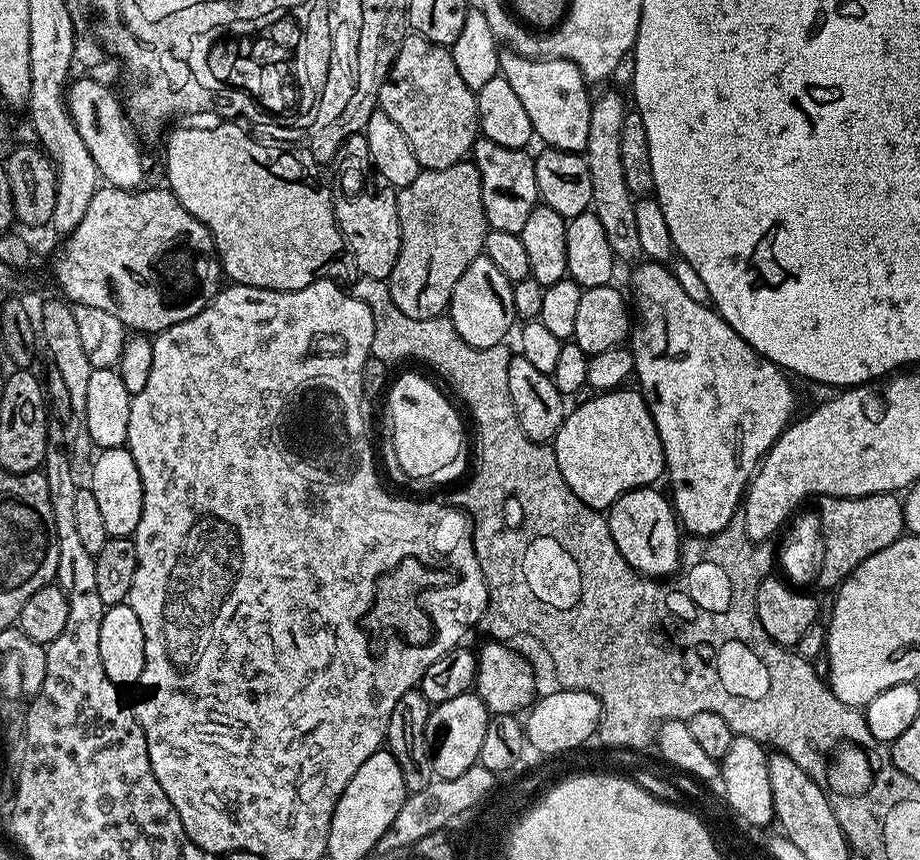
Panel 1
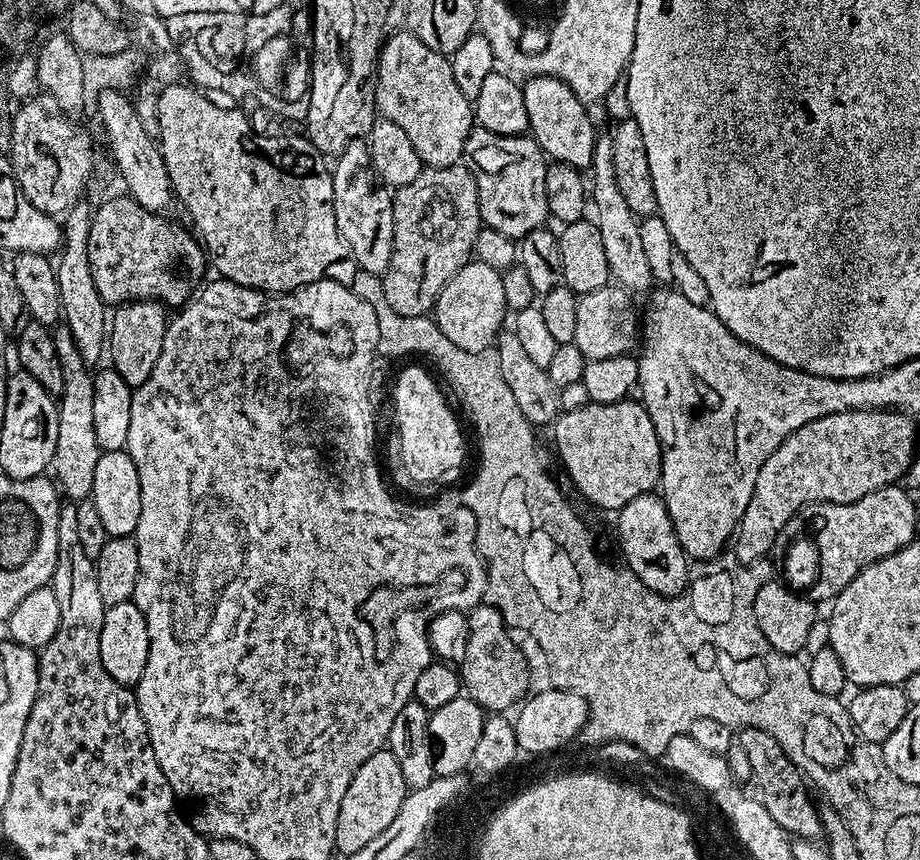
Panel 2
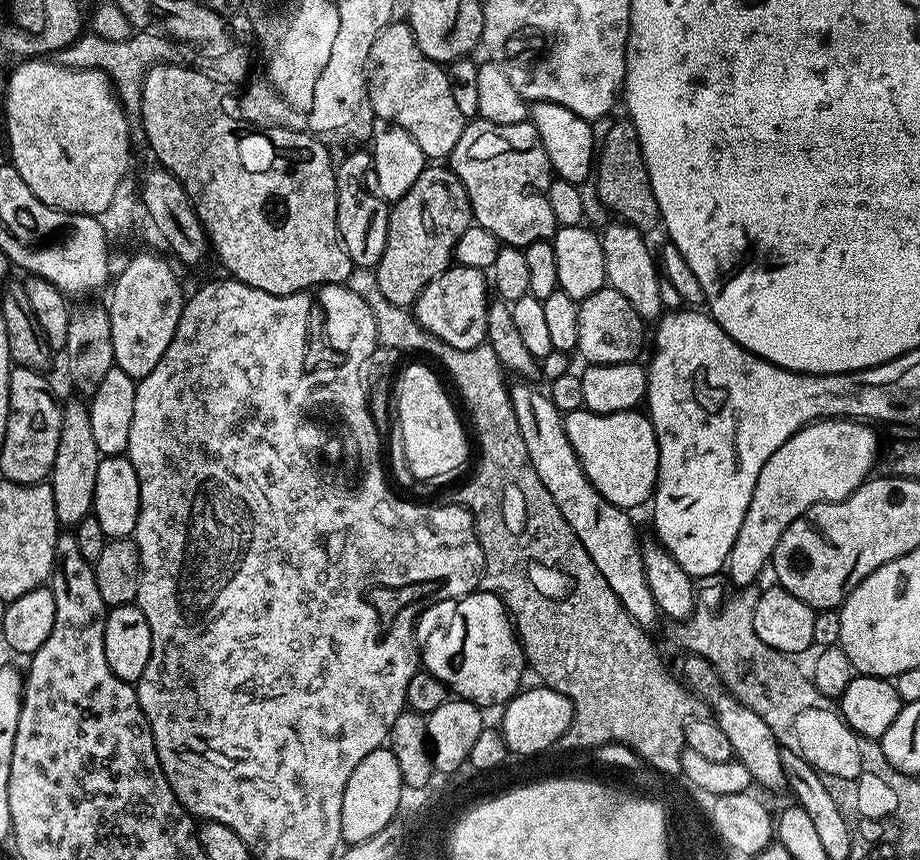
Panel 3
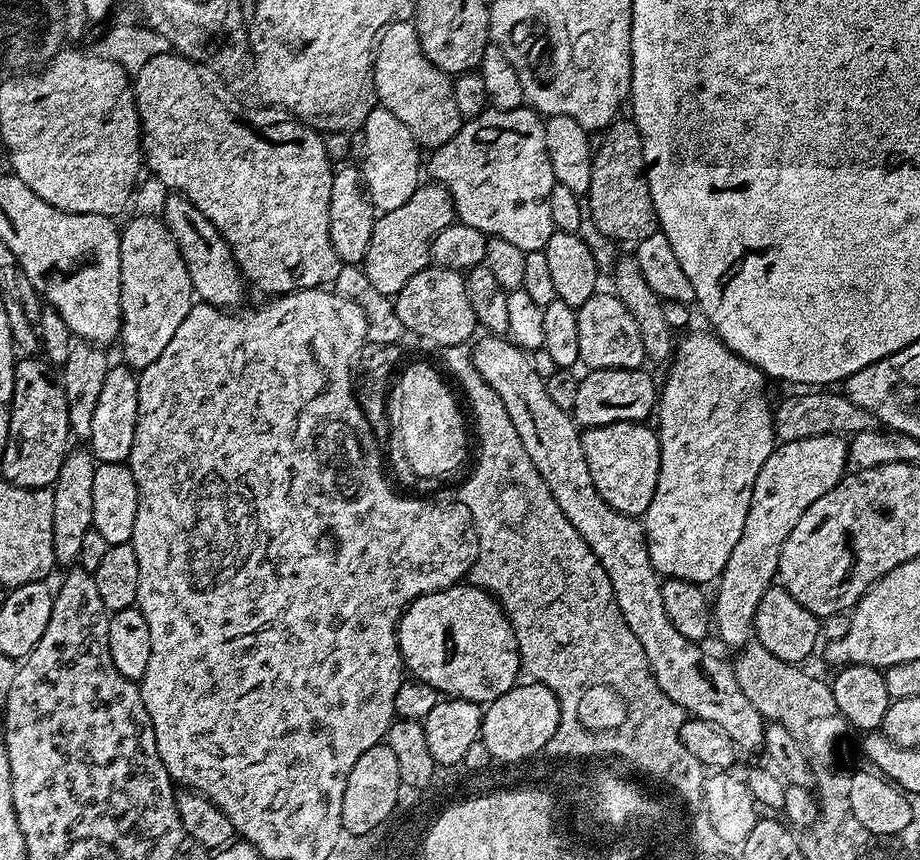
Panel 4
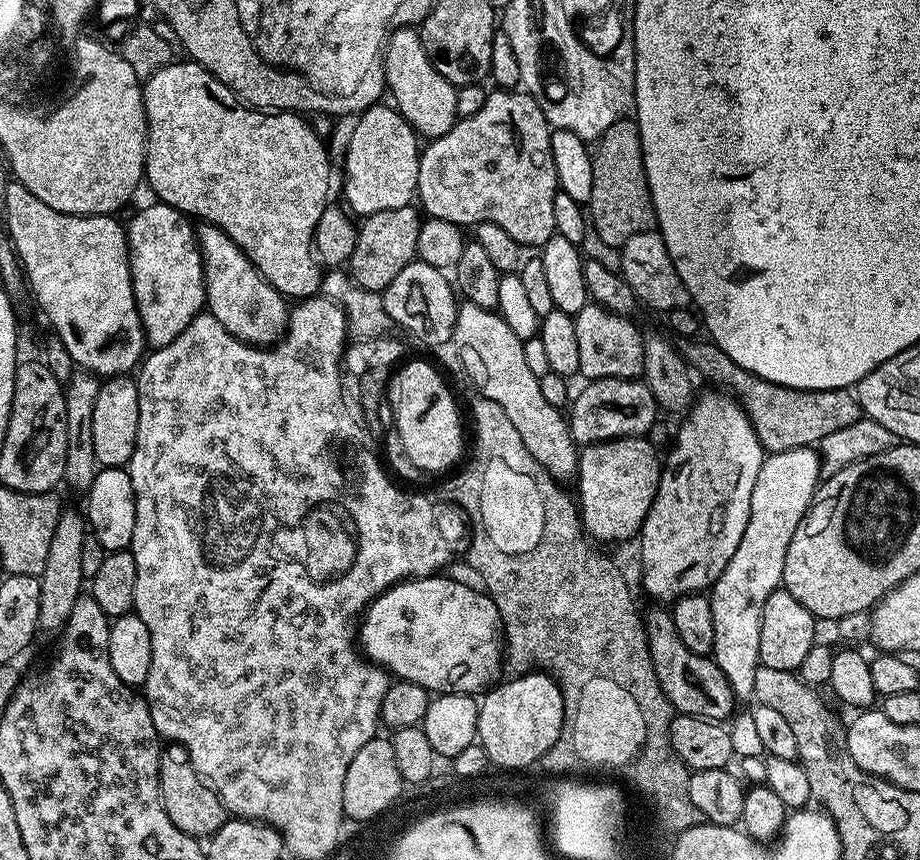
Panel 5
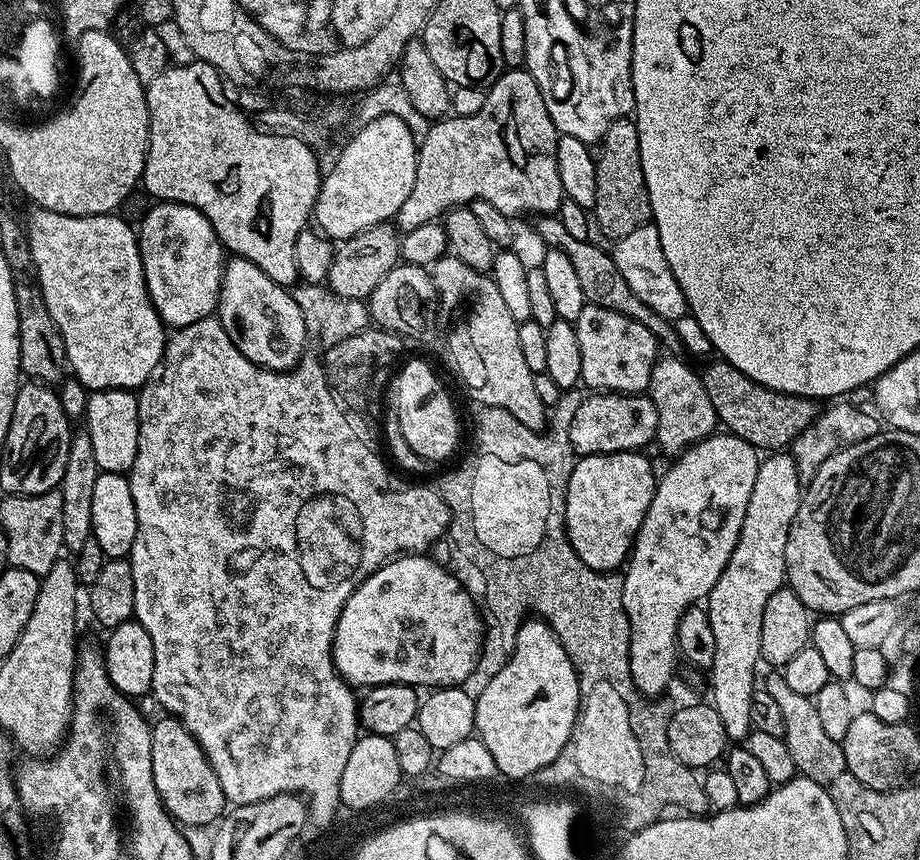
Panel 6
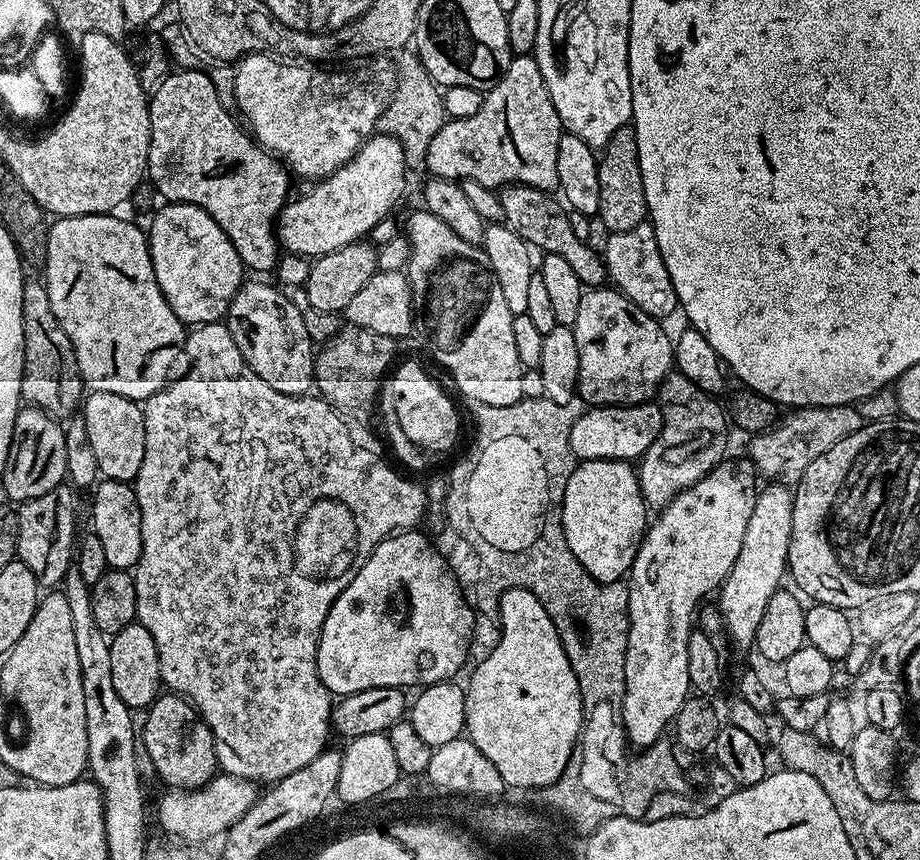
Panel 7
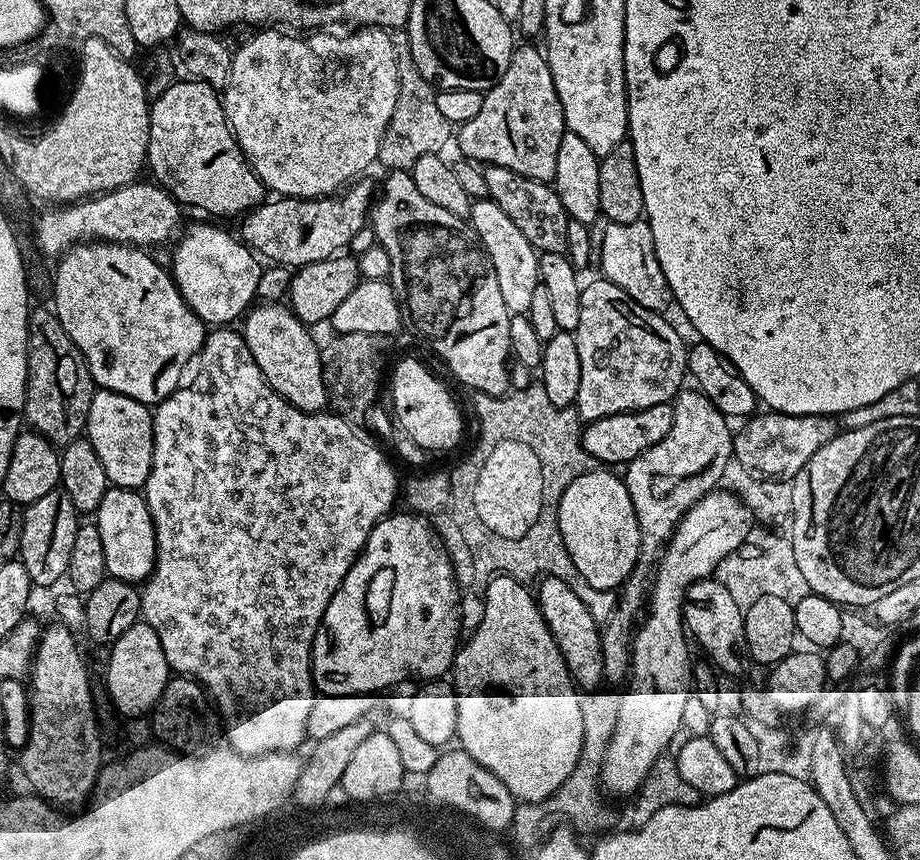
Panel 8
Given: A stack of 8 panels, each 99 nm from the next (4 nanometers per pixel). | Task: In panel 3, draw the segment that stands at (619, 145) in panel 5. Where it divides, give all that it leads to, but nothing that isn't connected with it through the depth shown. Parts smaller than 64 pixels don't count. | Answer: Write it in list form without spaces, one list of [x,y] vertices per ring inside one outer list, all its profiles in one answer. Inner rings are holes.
[[[623,118],[612,124],[599,141],[598,155],[594,160],[594,181],[596,196],[613,212],[617,221],[629,224],[632,228],[648,234],[652,227],[661,223],[658,198],[654,198],[654,186],[650,186],[650,174],[642,154],[638,130],[631,119]]]

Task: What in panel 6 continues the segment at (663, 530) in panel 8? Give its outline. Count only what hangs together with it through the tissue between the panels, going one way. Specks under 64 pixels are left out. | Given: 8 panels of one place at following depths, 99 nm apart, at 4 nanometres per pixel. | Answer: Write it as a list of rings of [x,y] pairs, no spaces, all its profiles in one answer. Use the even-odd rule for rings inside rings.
[[[664,354],[657,359],[654,370],[650,370],[650,382],[646,395],[654,402],[658,410],[658,426],[655,443],[660,444],[668,458],[675,458],[686,449],[704,440],[717,431],[718,421],[714,406],[706,395],[706,386],[702,386],[700,372],[687,364],[687,359],[679,360],[676,354]]]

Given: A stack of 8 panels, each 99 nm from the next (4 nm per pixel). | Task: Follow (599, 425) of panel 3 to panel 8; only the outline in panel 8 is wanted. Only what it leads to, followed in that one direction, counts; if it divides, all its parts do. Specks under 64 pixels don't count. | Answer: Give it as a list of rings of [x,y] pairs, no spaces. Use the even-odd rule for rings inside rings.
[[[589,470],[583,472],[566,490],[560,499],[558,506],[558,526],[562,534],[562,542],[578,570],[578,574],[594,590],[610,592],[619,589],[627,580],[630,573],[636,568],[640,561],[640,535],[638,534],[638,518],[634,514],[634,502],[630,502],[628,487],[624,485],[623,479],[619,475],[615,476],[615,471],[600,470],[595,472]]]

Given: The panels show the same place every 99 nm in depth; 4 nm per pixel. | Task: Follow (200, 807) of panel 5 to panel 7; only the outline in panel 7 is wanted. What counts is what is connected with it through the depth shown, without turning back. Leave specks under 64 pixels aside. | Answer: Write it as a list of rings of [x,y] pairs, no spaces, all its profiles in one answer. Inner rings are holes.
[[[161,694],[156,697],[154,703],[149,704],[146,714],[146,731],[143,732],[146,741],[147,753],[157,770],[161,781],[168,783],[167,787],[172,790],[191,790],[200,788],[203,784],[209,784],[212,777],[217,775],[216,743],[210,726],[206,726],[204,719],[200,717],[196,707],[188,701],[187,696],[175,694]]]

